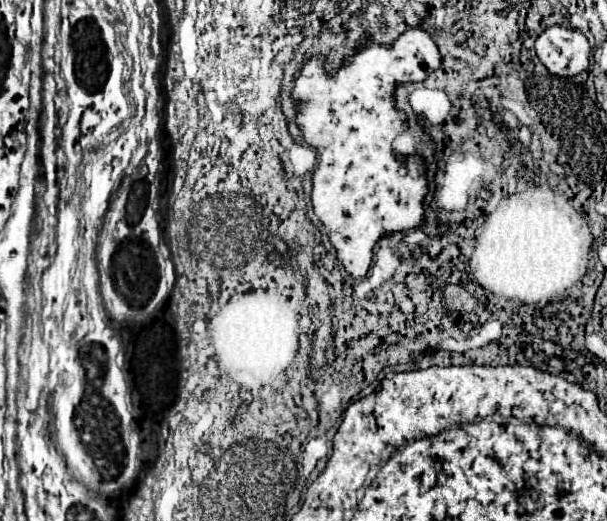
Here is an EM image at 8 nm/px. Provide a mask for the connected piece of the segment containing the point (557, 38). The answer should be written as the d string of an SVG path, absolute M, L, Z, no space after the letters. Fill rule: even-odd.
M552 26L546 28L536 40L536 54L540 62L556 76L576 76L590 64L588 38L572 28Z

